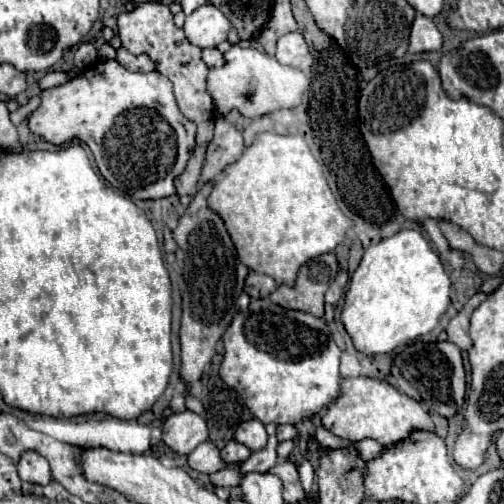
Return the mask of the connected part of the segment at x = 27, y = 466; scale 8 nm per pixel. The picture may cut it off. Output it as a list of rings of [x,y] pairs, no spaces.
[[[25,452],[17,468],[19,468],[19,478],[25,482],[41,484],[41,486],[47,486],[51,482],[51,470],[47,460],[35,452]]]

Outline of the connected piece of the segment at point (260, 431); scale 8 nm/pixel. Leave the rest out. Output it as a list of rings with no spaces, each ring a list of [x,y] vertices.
[[[259,420],[241,422],[239,428],[235,430],[235,440],[245,444],[251,452],[259,452],[259,450],[263,450],[267,446],[265,426]]]

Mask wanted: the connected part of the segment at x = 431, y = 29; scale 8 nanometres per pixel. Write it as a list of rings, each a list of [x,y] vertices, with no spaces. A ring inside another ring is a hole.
[[[417,14],[411,24],[409,34],[409,52],[427,52],[427,50],[439,50],[441,48],[441,32],[433,24],[431,18]]]

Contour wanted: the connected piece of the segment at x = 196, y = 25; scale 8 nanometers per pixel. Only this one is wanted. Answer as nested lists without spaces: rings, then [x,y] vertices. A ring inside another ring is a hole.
[[[205,4],[197,8],[193,14],[185,20],[185,38],[199,48],[215,48],[219,42],[223,42],[231,30],[229,20],[221,14],[219,8],[213,8],[211,4]]]

